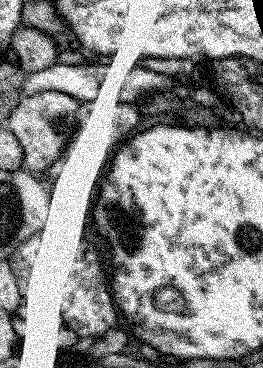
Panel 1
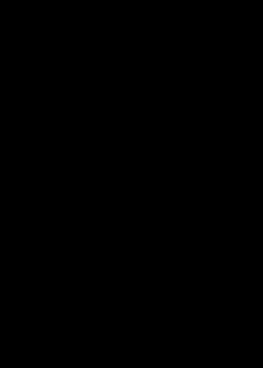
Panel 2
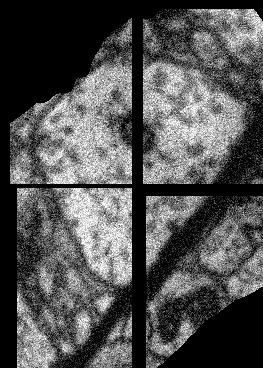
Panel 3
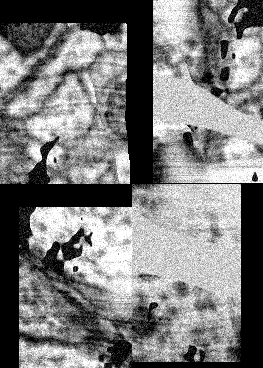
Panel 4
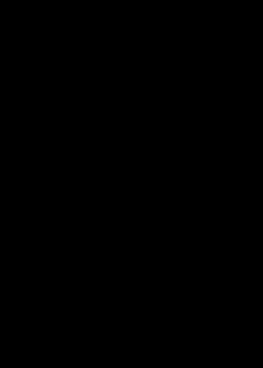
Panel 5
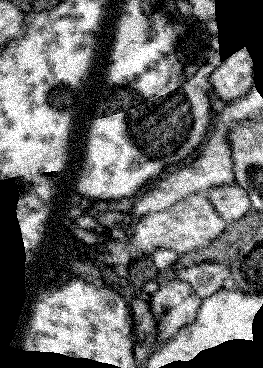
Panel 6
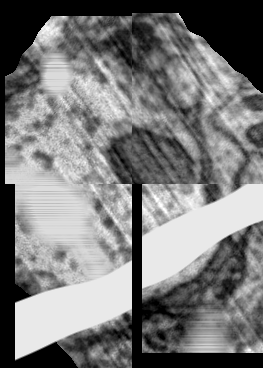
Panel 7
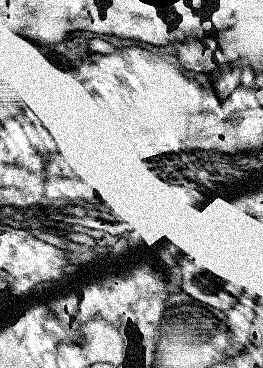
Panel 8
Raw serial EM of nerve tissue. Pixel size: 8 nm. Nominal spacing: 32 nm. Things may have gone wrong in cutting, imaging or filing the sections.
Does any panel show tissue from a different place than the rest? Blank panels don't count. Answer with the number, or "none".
8

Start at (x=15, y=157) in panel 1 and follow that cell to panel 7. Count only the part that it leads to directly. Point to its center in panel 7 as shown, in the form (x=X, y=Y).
(x=259, y=174)

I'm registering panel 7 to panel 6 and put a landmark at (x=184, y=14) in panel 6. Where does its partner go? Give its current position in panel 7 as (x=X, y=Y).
(x=114, y=39)

